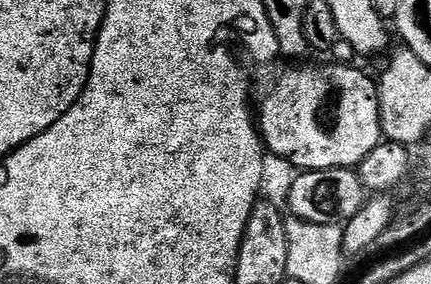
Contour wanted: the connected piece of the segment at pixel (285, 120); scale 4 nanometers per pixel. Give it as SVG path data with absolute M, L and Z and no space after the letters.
M333 61L326 62L325 67L300 67L304 65L296 65L293 71L288 71L276 84L272 87L272 92L265 97L260 103L260 111L258 107L258 130L261 140L269 152L272 151L280 159L285 159L288 163L293 163L296 169L306 171L317 171L318 169L338 169L339 167L356 168L362 161L362 157L366 157L370 153L370 149L374 149L374 145L378 145L382 141L382 132L380 130L380 106L378 105L378 83L375 78L372 79L364 71L359 71L356 65L348 66Z

